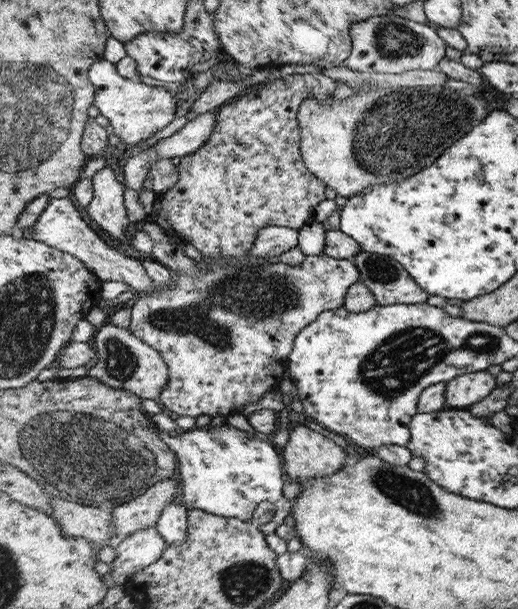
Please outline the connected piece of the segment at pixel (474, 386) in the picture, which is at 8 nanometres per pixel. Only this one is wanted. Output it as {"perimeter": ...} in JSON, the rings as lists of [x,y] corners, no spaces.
{"perimeter":[[[488,370],[466,373],[446,383],[447,407],[466,409],[485,399],[496,388],[497,377]]]}

